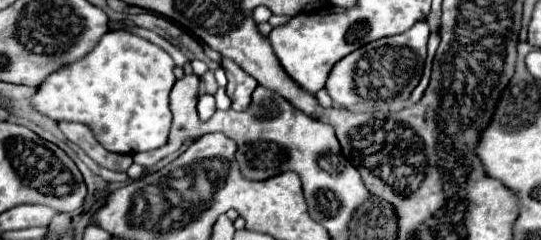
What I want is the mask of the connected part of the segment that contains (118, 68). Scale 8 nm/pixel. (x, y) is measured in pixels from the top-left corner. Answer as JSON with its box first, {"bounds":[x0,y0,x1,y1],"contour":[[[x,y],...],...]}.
{"bounds":[35,31,175,153],"contour":[[[111,31],[105,33],[97,47],[81,61],[63,67],[47,77],[43,87],[39,87],[35,95],[35,109],[49,115],[55,121],[77,121],[87,125],[95,139],[107,147],[107,151],[115,153],[139,153],[163,147],[171,129],[171,109],[169,109],[169,93],[175,85],[173,75],[175,61],[161,47],[153,45],[147,39],[141,39],[133,33]]]}

